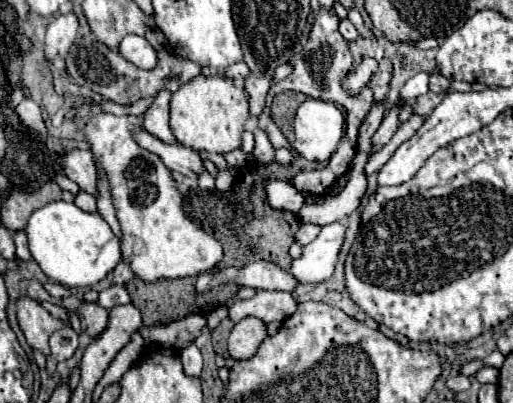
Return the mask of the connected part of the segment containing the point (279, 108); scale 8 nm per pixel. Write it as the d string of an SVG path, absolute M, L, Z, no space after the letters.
M285 91L275 95L273 105L271 105L271 117L277 123L277 127L283 131L283 135L293 141L295 133L293 133L293 117L297 113L297 107L305 101L307 97L295 91Z

